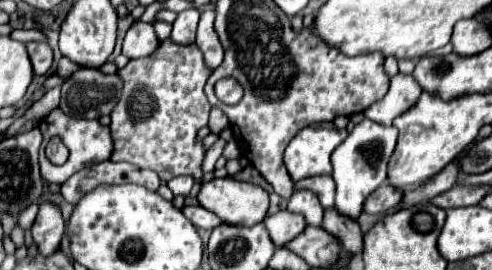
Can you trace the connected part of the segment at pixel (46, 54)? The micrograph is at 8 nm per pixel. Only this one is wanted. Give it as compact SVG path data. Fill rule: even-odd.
M26 42L26 50L32 60L34 74L46 74L52 66L52 48L40 42Z

